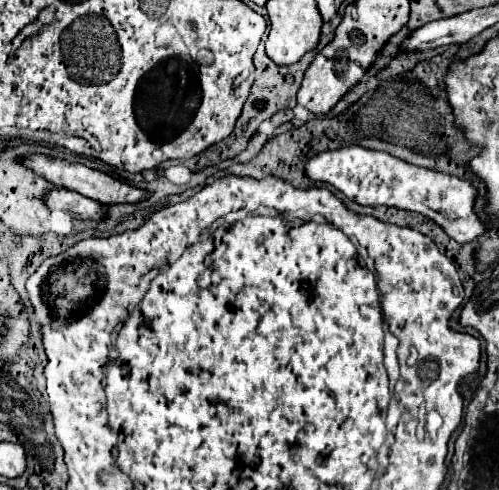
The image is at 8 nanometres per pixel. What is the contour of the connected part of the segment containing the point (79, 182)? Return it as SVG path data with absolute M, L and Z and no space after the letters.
M31 156L31 158L25 158L25 166L29 166L33 172L37 172L39 176L43 176L45 180L49 180L51 184L55 184L57 188L67 188L67 190L73 190L73 192L79 192L81 196L87 196L99 204L137 204L137 202L143 202L151 196L151 192L147 190L141 190L141 188L135 188L135 186L129 186L129 184L123 184L103 172L97 172L97 170L91 170L91 168L85 168L81 164L69 164L65 160L53 160L49 156Z

